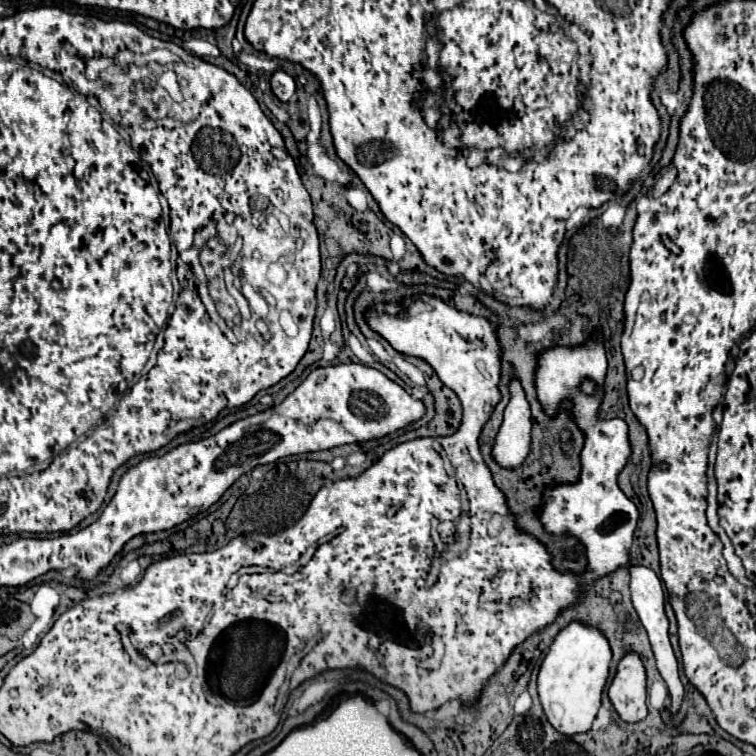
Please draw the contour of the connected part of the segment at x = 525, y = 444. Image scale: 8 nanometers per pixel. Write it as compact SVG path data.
M519 378L509 380L509 404L495 436L491 456L505 470L519 468L531 454L531 406Z

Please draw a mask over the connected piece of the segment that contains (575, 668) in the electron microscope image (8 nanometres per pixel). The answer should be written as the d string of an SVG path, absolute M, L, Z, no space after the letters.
M573 620L557 632L537 674L537 692L541 706L557 732L571 736L591 730L609 676L609 662L611 648L599 628Z

